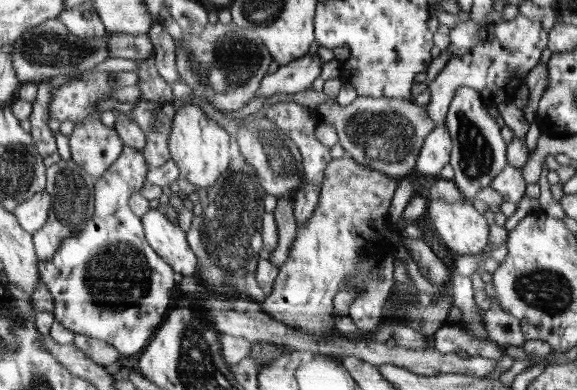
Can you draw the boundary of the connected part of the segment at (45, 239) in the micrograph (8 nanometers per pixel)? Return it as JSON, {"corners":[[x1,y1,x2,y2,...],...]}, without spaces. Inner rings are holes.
{"corners":[[72,159,54,163,46,169,45,173,47,176,46,191,52,197,52,209,49,211,48,221,33,235,34,248,37,259,40,261,51,259,64,239,85,227,86,222,94,213,95,186,99,181,86,173]]}

